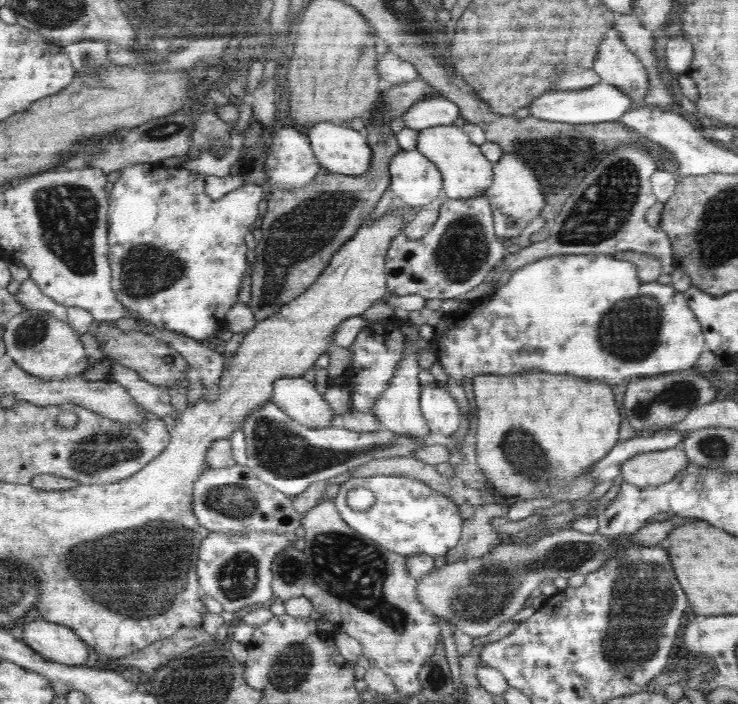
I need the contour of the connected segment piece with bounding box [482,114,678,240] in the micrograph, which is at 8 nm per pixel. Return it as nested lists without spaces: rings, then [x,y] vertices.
[[[491,114],[490,128],[482,130],[485,140],[498,143],[503,151],[500,159],[493,164],[493,183],[485,193],[493,212],[494,230],[503,240],[518,237],[536,216],[542,216],[547,223],[552,222],[585,176],[618,147],[639,147],[639,150],[648,150],[659,162],[678,162],[673,153],[661,144],[620,121],[568,124],[532,115],[517,119],[513,114]]]

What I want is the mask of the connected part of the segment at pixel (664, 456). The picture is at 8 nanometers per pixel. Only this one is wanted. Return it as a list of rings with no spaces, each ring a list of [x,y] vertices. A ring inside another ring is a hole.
[[[677,446],[666,451],[633,456],[624,464],[621,475],[627,484],[638,487],[659,486],[673,480],[690,463],[683,448]]]

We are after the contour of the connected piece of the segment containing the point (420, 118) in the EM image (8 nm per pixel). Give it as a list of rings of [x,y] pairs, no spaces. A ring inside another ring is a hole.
[[[434,94],[434,96],[414,102],[400,117],[402,117],[406,128],[420,131],[448,126],[459,115],[460,108],[456,103],[440,94]]]

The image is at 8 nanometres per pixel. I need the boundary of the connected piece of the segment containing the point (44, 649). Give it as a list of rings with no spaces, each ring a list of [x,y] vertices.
[[[43,619],[30,620],[15,633],[30,648],[55,663],[81,667],[92,656],[92,648],[68,627]]]

